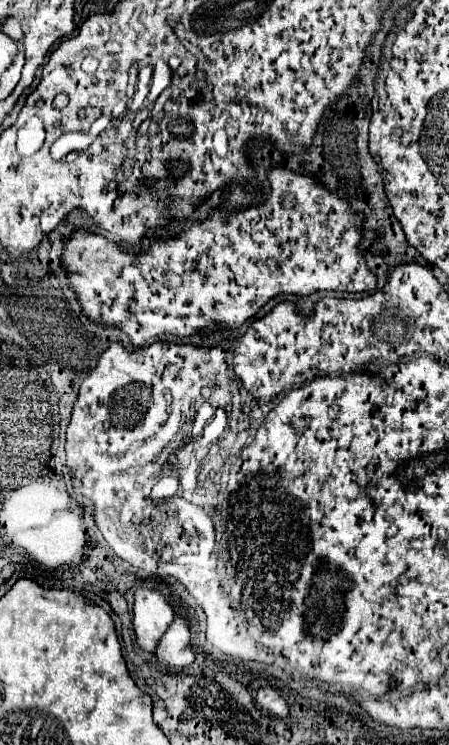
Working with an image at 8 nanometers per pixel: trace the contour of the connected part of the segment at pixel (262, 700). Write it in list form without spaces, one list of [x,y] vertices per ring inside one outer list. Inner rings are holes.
[[[260,687],[258,693],[256,693],[256,703],[262,709],[268,709],[268,711],[276,713],[278,717],[286,717],[288,715],[288,703],[274,687]]]

